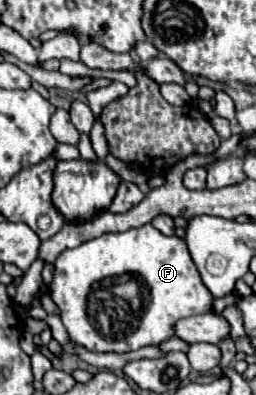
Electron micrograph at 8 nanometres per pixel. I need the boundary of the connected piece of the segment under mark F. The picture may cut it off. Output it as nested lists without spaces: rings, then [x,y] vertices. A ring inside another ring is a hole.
[[[151,224],[119,234],[103,234],[59,254],[49,296],[61,312],[71,342],[93,352],[131,352],[141,346],[161,344],[175,336],[173,326],[177,320],[215,312],[213,296],[199,278],[187,242],[179,236],[165,236]],[[123,274],[139,280],[141,310],[137,312],[131,312],[119,296],[103,286],[105,280],[113,282]],[[91,290],[93,296],[89,296]]]

